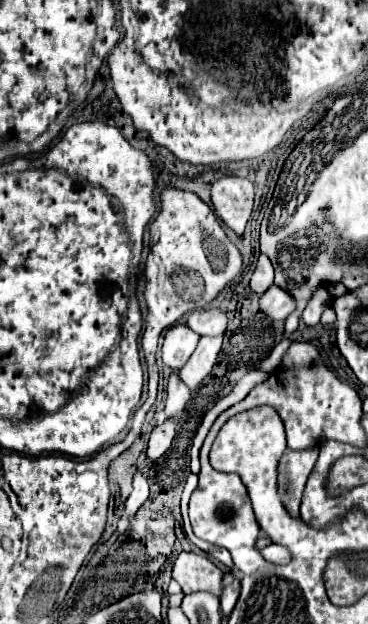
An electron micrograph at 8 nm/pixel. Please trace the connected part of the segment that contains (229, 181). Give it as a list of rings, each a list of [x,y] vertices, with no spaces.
[[[222,177],[212,185],[214,213],[230,227],[236,235],[244,233],[244,227],[252,215],[254,185],[240,177]]]

